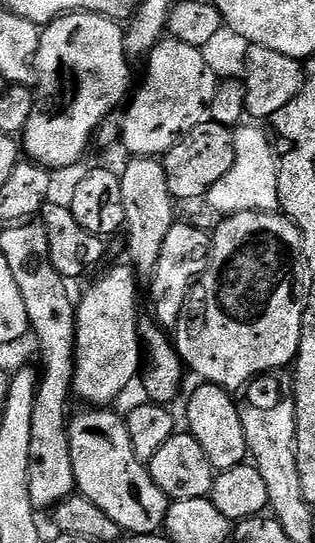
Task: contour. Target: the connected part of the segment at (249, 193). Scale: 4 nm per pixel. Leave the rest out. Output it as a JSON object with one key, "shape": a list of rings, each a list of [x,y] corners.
{"shape":[[[239,125],[234,128],[235,132],[235,160],[233,169],[209,189],[205,196],[205,203],[208,208],[216,211],[216,216],[226,217],[245,213],[246,211],[270,211],[272,213],[280,210],[279,194],[277,193],[277,151],[269,138],[268,132],[262,131],[262,126]]]}

